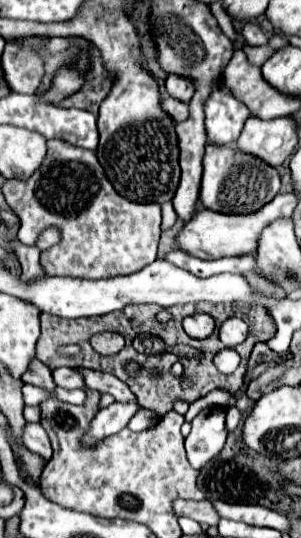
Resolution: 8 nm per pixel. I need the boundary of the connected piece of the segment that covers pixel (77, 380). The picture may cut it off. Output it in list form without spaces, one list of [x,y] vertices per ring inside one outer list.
[[[57,368],[53,370],[53,380],[57,386],[73,390],[73,388],[85,388],[83,376],[75,368]]]

